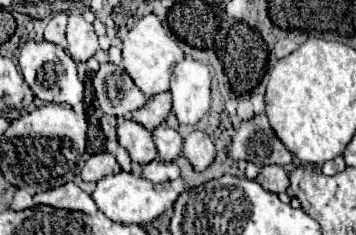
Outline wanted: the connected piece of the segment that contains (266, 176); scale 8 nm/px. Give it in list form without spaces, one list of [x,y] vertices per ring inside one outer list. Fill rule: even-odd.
[[[266,165],[260,169],[256,181],[266,189],[266,191],[272,191],[272,193],[282,193],[288,189],[290,181],[288,181],[288,173],[284,167],[280,165]]]

